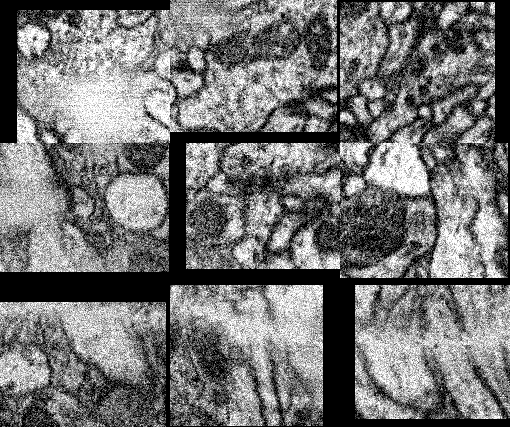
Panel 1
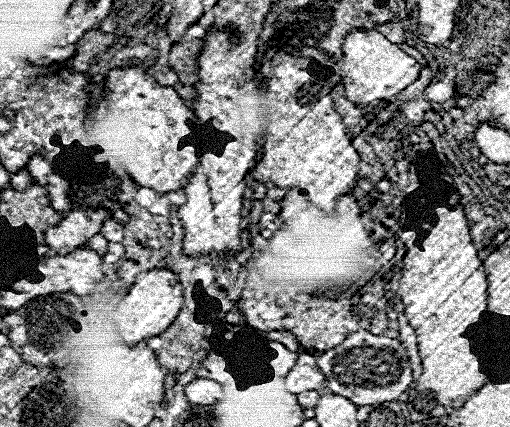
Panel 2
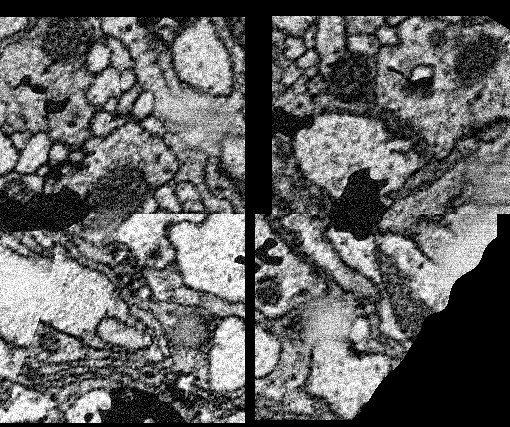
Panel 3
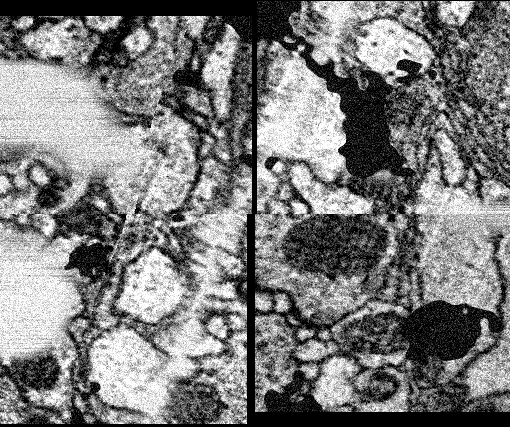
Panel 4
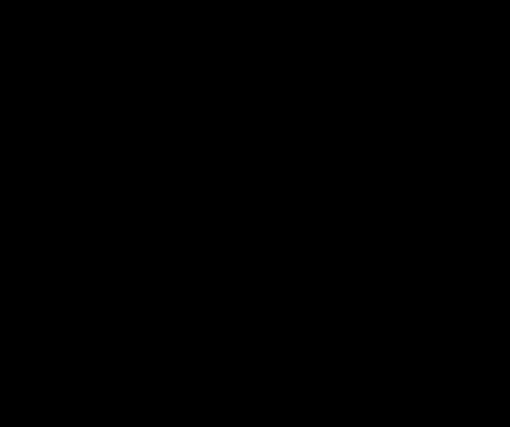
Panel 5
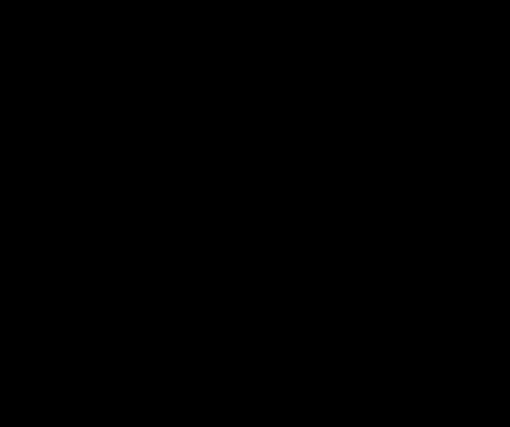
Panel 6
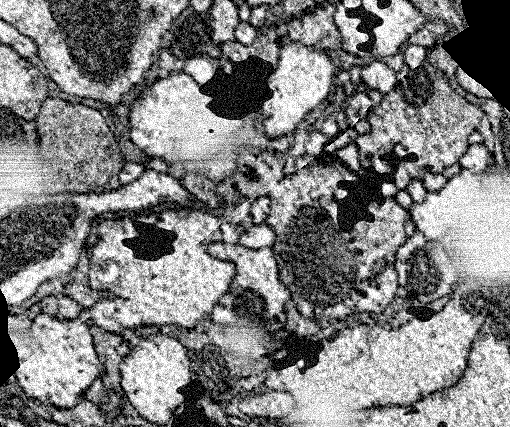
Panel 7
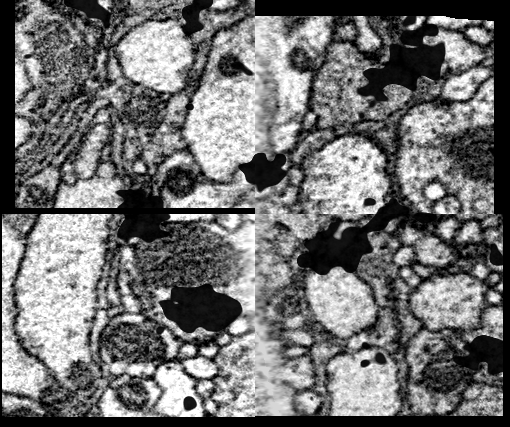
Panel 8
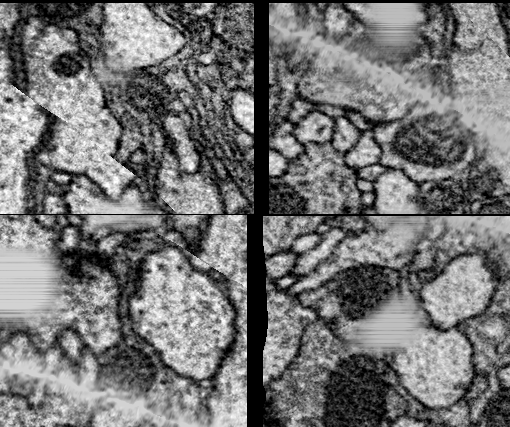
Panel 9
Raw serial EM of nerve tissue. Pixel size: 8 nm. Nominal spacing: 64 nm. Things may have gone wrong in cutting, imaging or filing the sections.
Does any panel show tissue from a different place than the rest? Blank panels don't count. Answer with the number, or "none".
1

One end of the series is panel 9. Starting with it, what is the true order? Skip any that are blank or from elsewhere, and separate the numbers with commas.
9, 2, 3, 4, 8, 7

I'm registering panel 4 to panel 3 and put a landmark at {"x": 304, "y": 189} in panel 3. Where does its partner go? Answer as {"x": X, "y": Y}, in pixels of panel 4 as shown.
{"x": 206, "y": 168}

